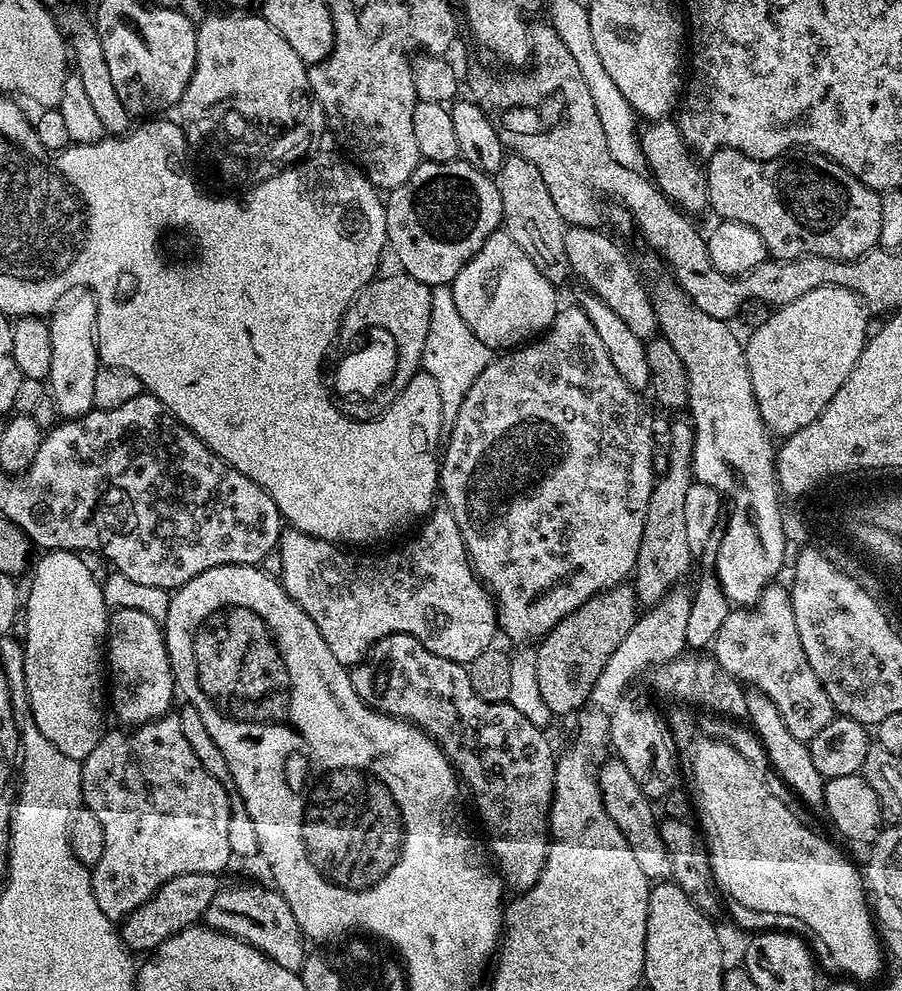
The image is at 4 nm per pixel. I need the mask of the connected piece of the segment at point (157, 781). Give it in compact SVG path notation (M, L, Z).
M179 715L159 716L156 720L151 720L149 724L133 727L129 732L132 732L129 736L123 736L120 732L105 731L101 735L98 746L94 746L94 750L90 750L90 754L80 765L82 774L80 795L83 807L89 808L98 818L98 822L102 822L102 834L106 834L106 850L102 850L102 858L98 858L98 862L91 865L90 868L94 902L98 902L98 910L102 910L102 914L106 914L106 918L110 918L114 922L123 921L124 917L132 913L134 909L146 903L163 884L170 882L170 878L195 872L220 874L223 873L222 870L227 866L228 860L233 859L230 850L228 792L222 786L222 782L218 782L218 778L214 778L214 774L210 774L210 770L206 770L206 766L202 766L202 762L198 762L198 754L194 754L194 750L190 748L190 742L186 740L186 734L182 734L182 722Z

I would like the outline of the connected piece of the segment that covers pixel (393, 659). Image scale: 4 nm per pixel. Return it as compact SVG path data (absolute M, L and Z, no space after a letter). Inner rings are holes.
M390 634L379 640L367 656L351 669L350 675L358 698L362 698L366 706L375 712L415 724L439 744L456 769L463 787L472 791L476 812L488 831L487 847L499 871L503 873L505 885L511 891L513 888L516 894L531 890L534 882L538 882L548 857L548 815L552 809L556 777L557 757L554 752L552 756L552 748L544 737L545 729L534 725L525 714L507 702L495 704L478 698L465 665L426 650L426 646L422 646L422 642L410 634Z

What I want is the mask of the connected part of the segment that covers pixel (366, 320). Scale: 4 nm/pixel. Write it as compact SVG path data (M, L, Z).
M381 275L367 284L345 310L339 331L339 335L343 337L356 336L359 332L364 334L372 328L386 330L397 343L399 367L394 379L397 389L406 387L421 371L423 348L426 346L427 334L430 333L432 298L432 288L429 285L418 282L413 276L399 275Z

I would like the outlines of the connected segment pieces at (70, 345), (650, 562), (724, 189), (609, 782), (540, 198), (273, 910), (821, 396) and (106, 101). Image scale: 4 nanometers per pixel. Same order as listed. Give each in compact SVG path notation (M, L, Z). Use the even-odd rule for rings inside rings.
M72 288L58 298L47 321L50 330L50 374L46 381L57 417L79 418L93 411L95 376L102 365L96 353L96 298L86 288Z
M691 419L676 420L668 428L666 453L669 466L653 483L650 502L646 510L646 526L642 530L642 542L638 546L638 558L634 569L636 599L641 605L651 606L659 602L668 591L677 587L680 580L694 564L687 537L685 519L686 492L694 477L692 474L692 451L696 430Z
M719 148L707 157L708 208L717 212L720 220L737 220L762 234L769 257L793 260L803 256L826 256L835 260L854 260L865 256L880 243L882 230L881 193L866 186L854 174L850 174L831 162L825 163L824 188L819 192L808 184L808 160L804 154L785 154L775 160L755 160L733 148Z
M623 759L608 760L599 765L598 779L600 781L600 793L602 802L618 830L626 838L630 850L634 850L634 858L638 858L638 866L642 866L642 874L646 874L649 882L664 882L671 877L672 862L670 854L660 837L660 826L658 816L652 813L653 801L634 782L634 774L626 770Z
M508 154L504 157L504 165L500 167L498 183L504 211L503 231L508 232L510 238L514 238L514 242L518 242L518 246L522 246L522 250L526 250L530 262L534 262L534 266L538 266L538 270L542 270L542 274L550 283L554 286L566 283L572 272L566 254L566 225L562 214L558 214L557 208L554 207L554 202L550 198L550 190L546 190L546 182L542 182L542 174L538 174L536 167L530 162L526 162L526 158Z
M236 884L233 888L221 887L214 902L204 914L203 923L210 928L217 928L231 936L237 936L250 946L266 954L278 966L299 973L306 955L306 937L298 926L298 918L294 918L294 910L286 902L286 898L275 887L263 888L260 884Z
M836 284L810 290L806 294L802 294L802 298L777 307L773 312L776 313L769 320L762 321L753 330L752 337L746 340L744 344L744 353L746 354L746 362L750 370L750 382L754 386L754 398L756 399L758 410L764 419L765 428L768 429L769 433L775 434L777 437L780 435L780 438L787 438L793 436L802 426L814 422L814 418L818 418L818 414L822 414L822 410L830 402L830 398L834 398L834 394L838 394L838 390L844 385L846 378L850 378L850 370L854 370L854 362L858 362L858 354L862 354L864 342L870 335L870 327L868 328L870 312L864 301L855 292L852 292L849 288L840 288Z
M64 8L58 12L58 23L60 32L70 49L71 59L74 61L74 72L81 76L83 89L86 90L105 133L127 133L133 127L134 117L126 110L126 106L122 106L122 102L118 102L114 82L110 79L110 69L106 66L106 54L102 54L102 42L89 13L87 16L80 8Z

